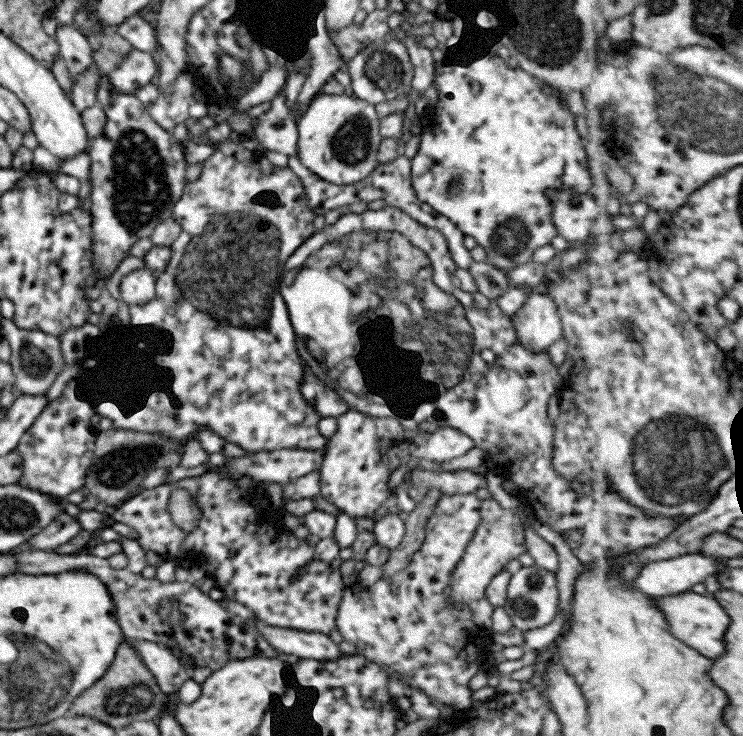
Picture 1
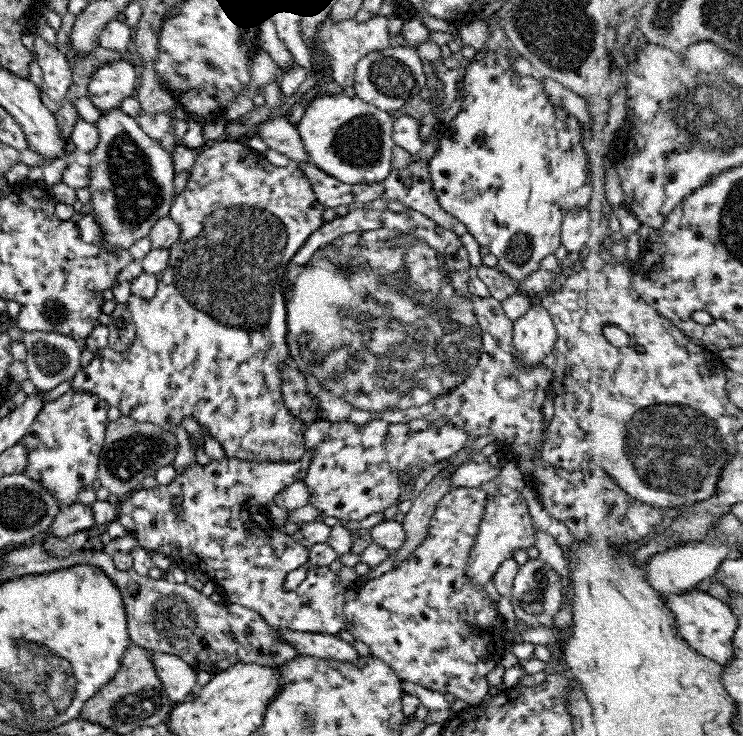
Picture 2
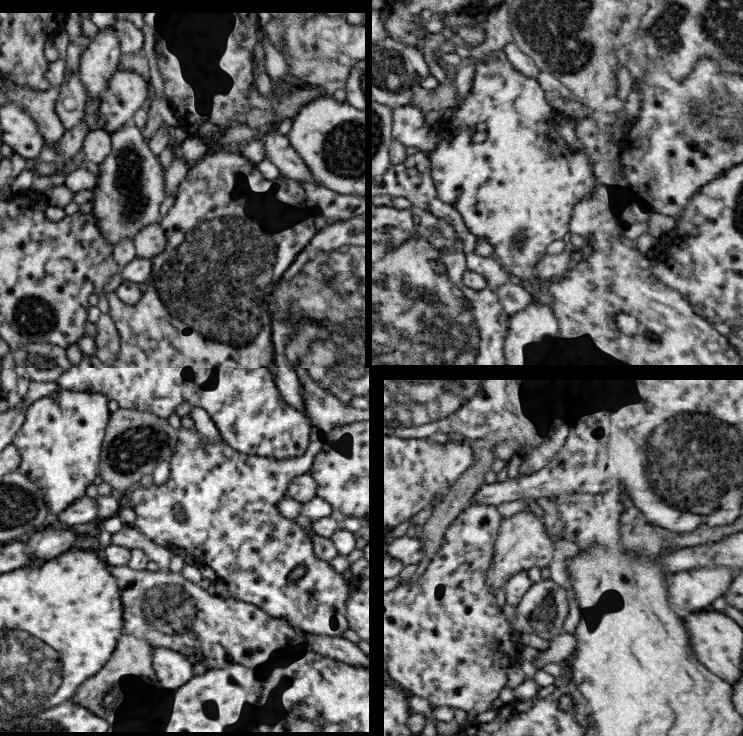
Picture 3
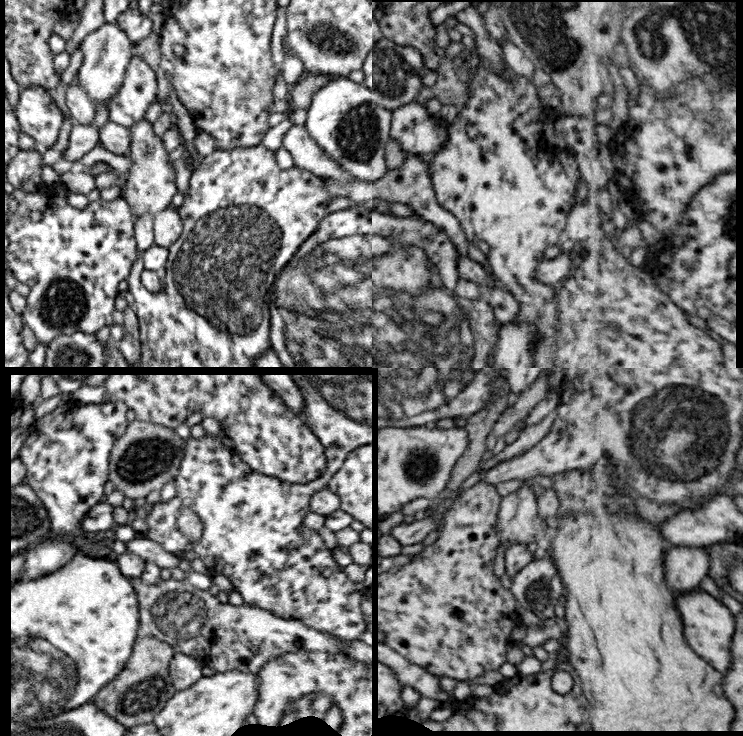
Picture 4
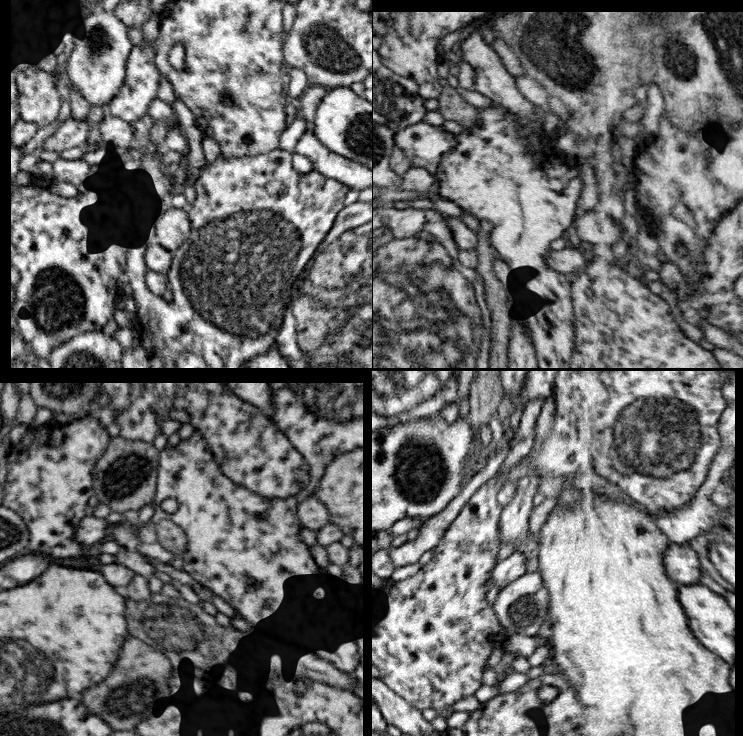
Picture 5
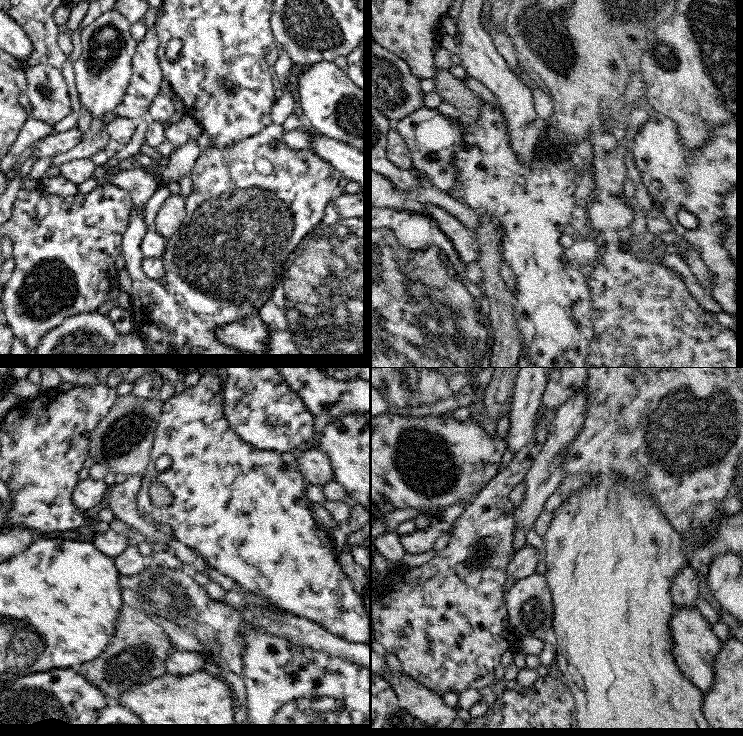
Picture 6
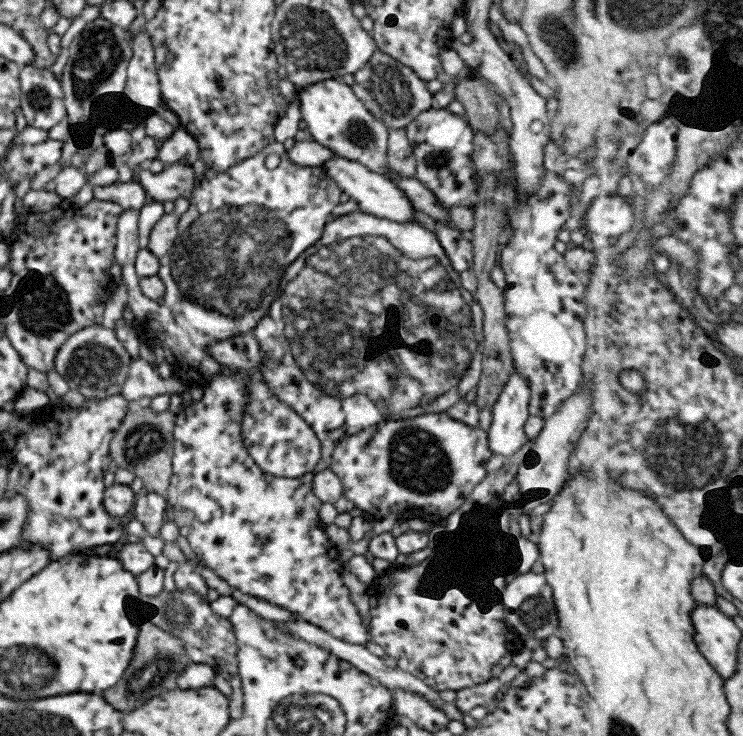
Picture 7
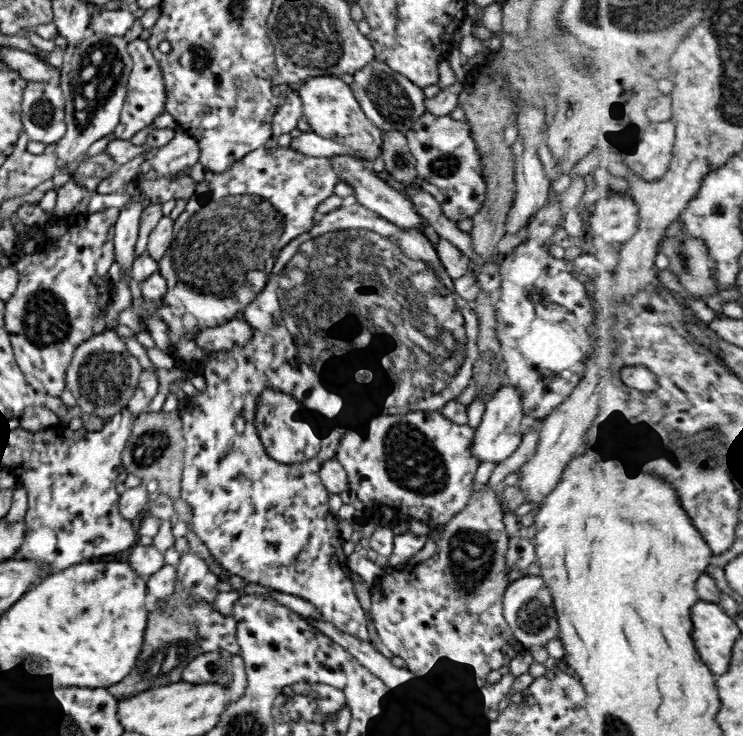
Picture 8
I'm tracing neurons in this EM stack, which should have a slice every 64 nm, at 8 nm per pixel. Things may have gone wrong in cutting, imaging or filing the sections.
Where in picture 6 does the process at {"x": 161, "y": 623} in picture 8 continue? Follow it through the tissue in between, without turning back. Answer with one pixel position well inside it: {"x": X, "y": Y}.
{"x": 139, "y": 642}

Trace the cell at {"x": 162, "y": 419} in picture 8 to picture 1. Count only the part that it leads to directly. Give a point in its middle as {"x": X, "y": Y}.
{"x": 123, "y": 458}

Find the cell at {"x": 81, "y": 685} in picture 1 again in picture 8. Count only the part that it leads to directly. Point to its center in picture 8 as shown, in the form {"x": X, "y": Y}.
{"x": 80, "y": 625}

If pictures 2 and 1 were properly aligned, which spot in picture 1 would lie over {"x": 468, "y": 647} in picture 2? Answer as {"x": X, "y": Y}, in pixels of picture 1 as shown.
{"x": 459, "y": 652}

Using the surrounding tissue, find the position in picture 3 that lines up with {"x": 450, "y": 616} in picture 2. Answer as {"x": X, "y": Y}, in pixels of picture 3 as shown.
{"x": 458, "y": 631}

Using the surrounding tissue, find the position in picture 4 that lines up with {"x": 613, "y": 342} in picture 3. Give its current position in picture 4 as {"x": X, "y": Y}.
{"x": 601, "y": 345}

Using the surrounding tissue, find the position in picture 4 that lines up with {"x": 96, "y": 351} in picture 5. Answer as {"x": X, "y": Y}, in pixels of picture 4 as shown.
{"x": 98, "y": 347}

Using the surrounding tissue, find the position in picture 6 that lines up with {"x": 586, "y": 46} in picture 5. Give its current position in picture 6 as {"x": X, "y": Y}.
{"x": 570, "y": 32}

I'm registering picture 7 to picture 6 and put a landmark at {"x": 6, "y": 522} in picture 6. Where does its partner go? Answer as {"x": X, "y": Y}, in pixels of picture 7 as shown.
{"x": 30, "y": 535}

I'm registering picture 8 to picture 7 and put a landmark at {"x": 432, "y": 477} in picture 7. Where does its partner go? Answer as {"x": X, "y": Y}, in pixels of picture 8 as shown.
{"x": 424, "y": 478}

